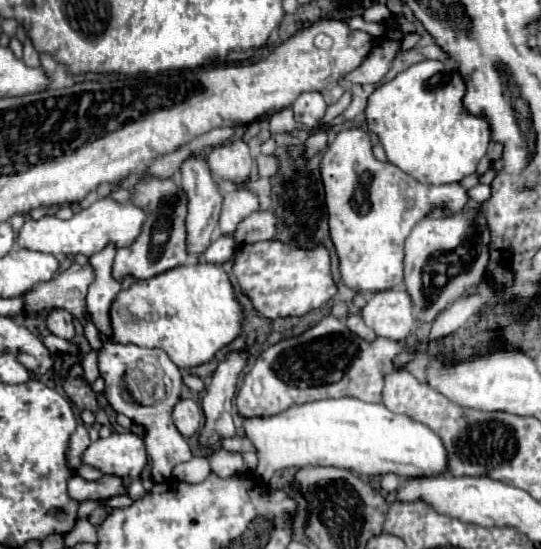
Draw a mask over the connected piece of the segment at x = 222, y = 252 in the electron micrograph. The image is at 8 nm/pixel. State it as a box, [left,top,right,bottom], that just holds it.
[204,236,236,264]

